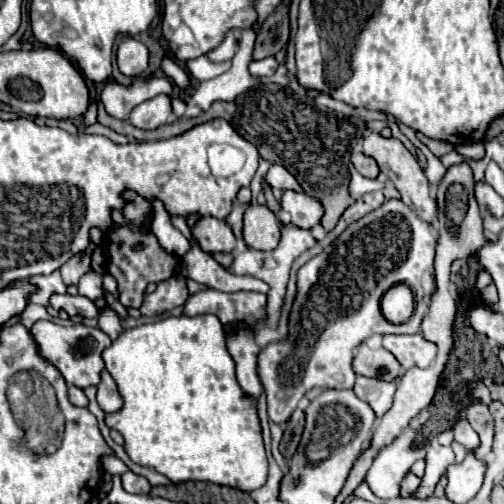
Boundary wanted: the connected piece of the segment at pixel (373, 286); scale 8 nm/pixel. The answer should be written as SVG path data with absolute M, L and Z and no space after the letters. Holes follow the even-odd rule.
M398 199L386 201L380 209L374 209L372 213L364 215L362 219L354 221L346 227L346 231L330 243L324 253L312 257L304 267L298 271L298 293L294 301L314 301L314 303L294 303L290 315L302 315L304 333L300 331L300 337L286 337L284 341L270 343L262 349L258 357L258 371L260 381L268 397L268 415L274 423L284 423L290 419L292 411L296 409L296 403L304 397L306 391L320 387L320 389L352 389L356 381L356 373L350 367L350 359L354 355L354 349L372 337L374 333L386 335L386 333L418 333L422 317L426 313L424 309L424 285L434 285L434 253L436 253L436 231L430 223L424 223L416 215L412 215L412 209L406 207ZM396 239L404 239L408 243L396 245ZM392 283L406 283L416 299L414 315L402 323L394 325L388 323L380 313L380 299L384 295L384 289L390 289Z

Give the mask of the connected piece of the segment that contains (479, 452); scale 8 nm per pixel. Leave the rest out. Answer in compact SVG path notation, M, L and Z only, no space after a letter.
M472 403L466 419L470 421L470 425L474 427L474 431L480 437L480 445L474 449L474 455L478 459L484 459L492 451L492 439L494 439L492 415L480 415L480 403Z

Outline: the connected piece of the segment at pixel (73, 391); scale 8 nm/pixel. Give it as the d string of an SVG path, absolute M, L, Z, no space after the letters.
M72 385L68 387L68 399L70 399L72 405L78 405L78 407L86 407L88 405L88 399L86 399L84 391L78 389L78 387L72 387Z

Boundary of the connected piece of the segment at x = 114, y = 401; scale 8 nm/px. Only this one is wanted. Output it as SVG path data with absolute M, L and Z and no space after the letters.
M108 371L100 373L100 383L98 383L98 395L96 397L98 397L98 405L102 407L104 413L112 413L112 411L118 411L122 407L120 393L116 391L116 383L108 375Z

